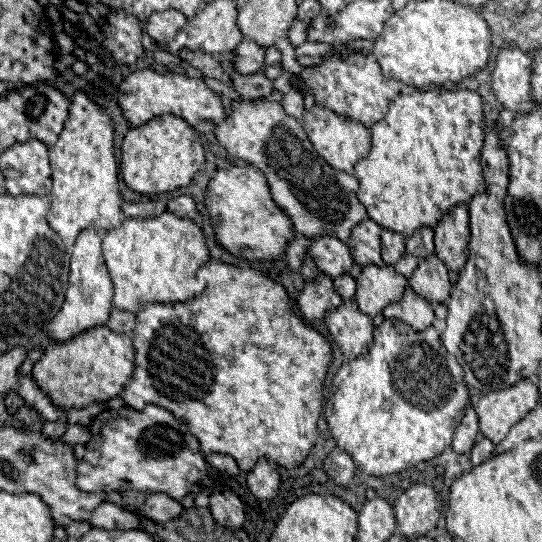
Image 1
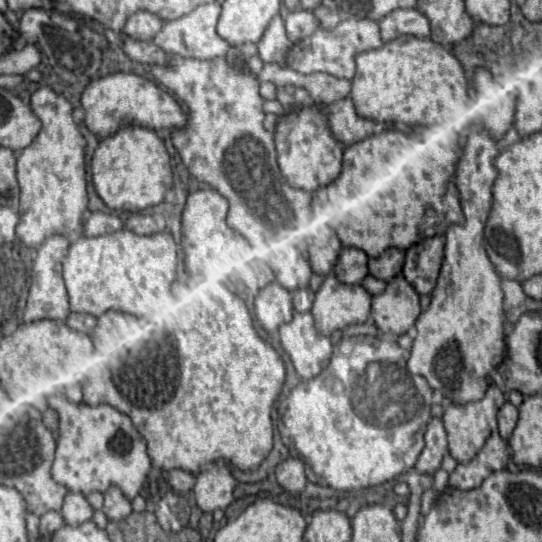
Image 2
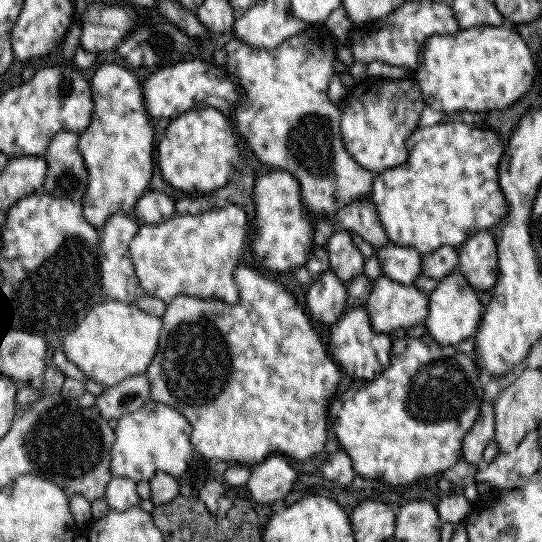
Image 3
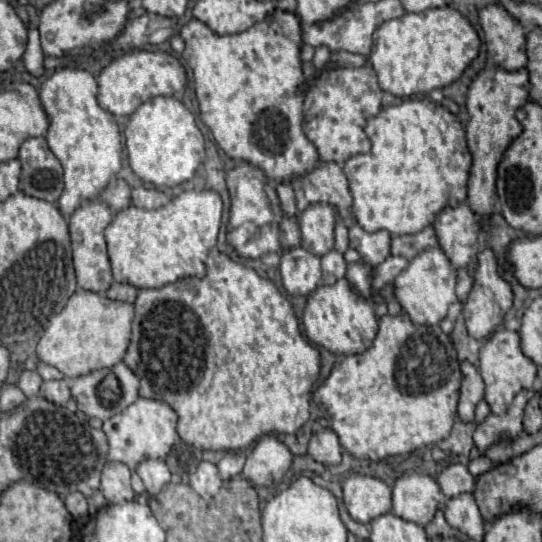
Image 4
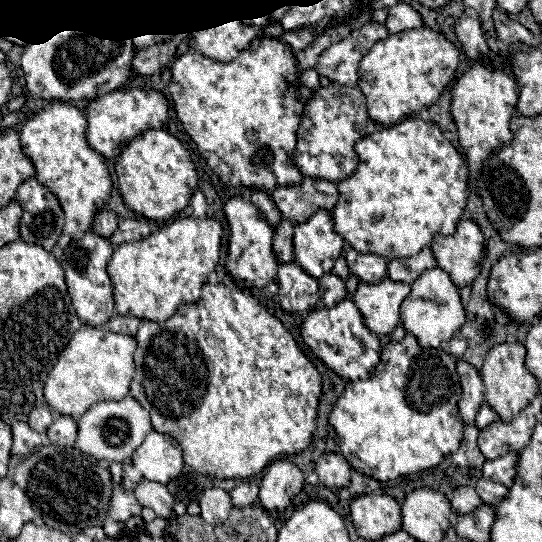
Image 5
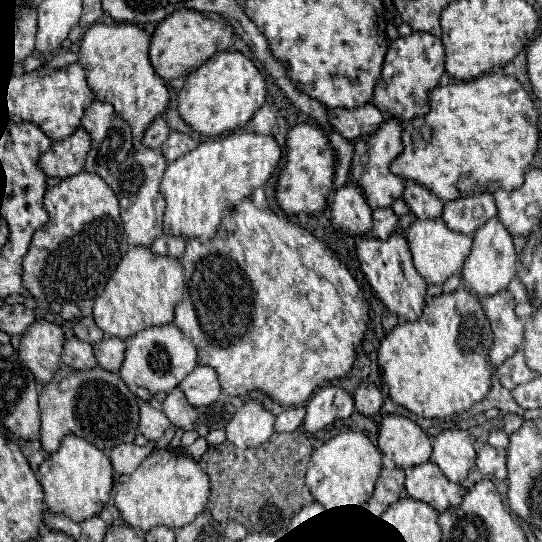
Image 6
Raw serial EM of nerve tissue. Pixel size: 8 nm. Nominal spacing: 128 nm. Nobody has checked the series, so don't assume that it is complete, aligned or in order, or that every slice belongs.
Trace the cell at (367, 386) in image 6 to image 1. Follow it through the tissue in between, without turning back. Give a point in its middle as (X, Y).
(339, 466)

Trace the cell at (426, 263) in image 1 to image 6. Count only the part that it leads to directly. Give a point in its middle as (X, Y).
(492, 265)

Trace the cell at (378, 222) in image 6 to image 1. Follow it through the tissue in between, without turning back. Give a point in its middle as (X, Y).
(346, 286)

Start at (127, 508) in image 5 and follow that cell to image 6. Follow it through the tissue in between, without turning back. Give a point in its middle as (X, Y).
(153, 423)

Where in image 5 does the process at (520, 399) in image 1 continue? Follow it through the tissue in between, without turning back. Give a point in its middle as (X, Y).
(510, 388)

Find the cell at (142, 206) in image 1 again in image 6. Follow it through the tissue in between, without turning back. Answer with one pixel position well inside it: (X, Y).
(157, 133)

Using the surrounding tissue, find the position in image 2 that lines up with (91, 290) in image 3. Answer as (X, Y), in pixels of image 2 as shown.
(20, 300)

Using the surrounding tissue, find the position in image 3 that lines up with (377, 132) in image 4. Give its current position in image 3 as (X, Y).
(413, 147)

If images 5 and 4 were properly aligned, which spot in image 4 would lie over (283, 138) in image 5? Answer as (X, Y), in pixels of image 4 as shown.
(293, 108)

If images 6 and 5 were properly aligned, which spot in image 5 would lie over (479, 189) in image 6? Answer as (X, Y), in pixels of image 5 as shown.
(415, 241)

